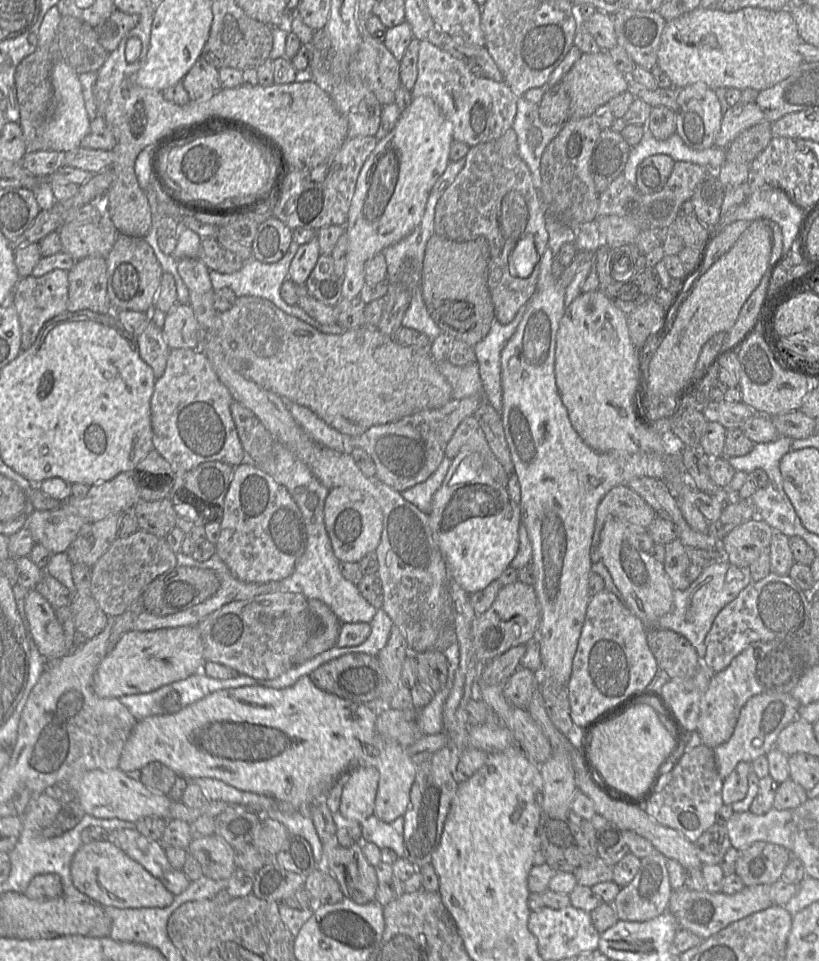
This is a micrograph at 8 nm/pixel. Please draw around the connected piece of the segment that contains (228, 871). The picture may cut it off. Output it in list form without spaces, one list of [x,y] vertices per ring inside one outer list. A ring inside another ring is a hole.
[[[215,833],[193,838],[187,850],[201,865],[203,876],[210,879],[228,880],[237,869],[233,847]]]

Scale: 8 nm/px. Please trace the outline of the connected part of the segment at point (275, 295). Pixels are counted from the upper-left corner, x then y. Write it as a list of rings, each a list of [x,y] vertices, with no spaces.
[[[294,240],[291,241],[289,248],[285,255],[275,263],[262,263],[255,258],[251,258],[244,261],[242,268],[231,274],[222,274],[217,271],[210,270],[209,277],[214,290],[218,290],[224,287],[230,288],[234,291],[237,297],[241,296],[257,296],[269,300],[280,310],[288,315],[294,316],[308,325],[318,330],[317,321],[310,317],[303,309],[298,305],[288,305],[281,297],[280,289],[285,279],[288,278],[288,271],[293,257],[295,256],[299,244]]]

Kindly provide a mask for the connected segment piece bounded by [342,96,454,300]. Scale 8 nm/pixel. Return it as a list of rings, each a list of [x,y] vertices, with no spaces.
[[[426,96],[413,98],[391,132],[377,141],[358,175],[345,223],[349,243],[342,298],[357,298],[366,283],[365,263],[420,224],[430,191],[450,162],[453,141],[453,124]]]

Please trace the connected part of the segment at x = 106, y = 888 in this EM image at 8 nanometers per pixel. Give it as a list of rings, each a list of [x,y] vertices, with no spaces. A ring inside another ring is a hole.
[[[107,839],[82,844],[72,859],[70,873],[77,890],[102,907],[165,908],[175,897],[159,878],[151,875],[140,863]]]

